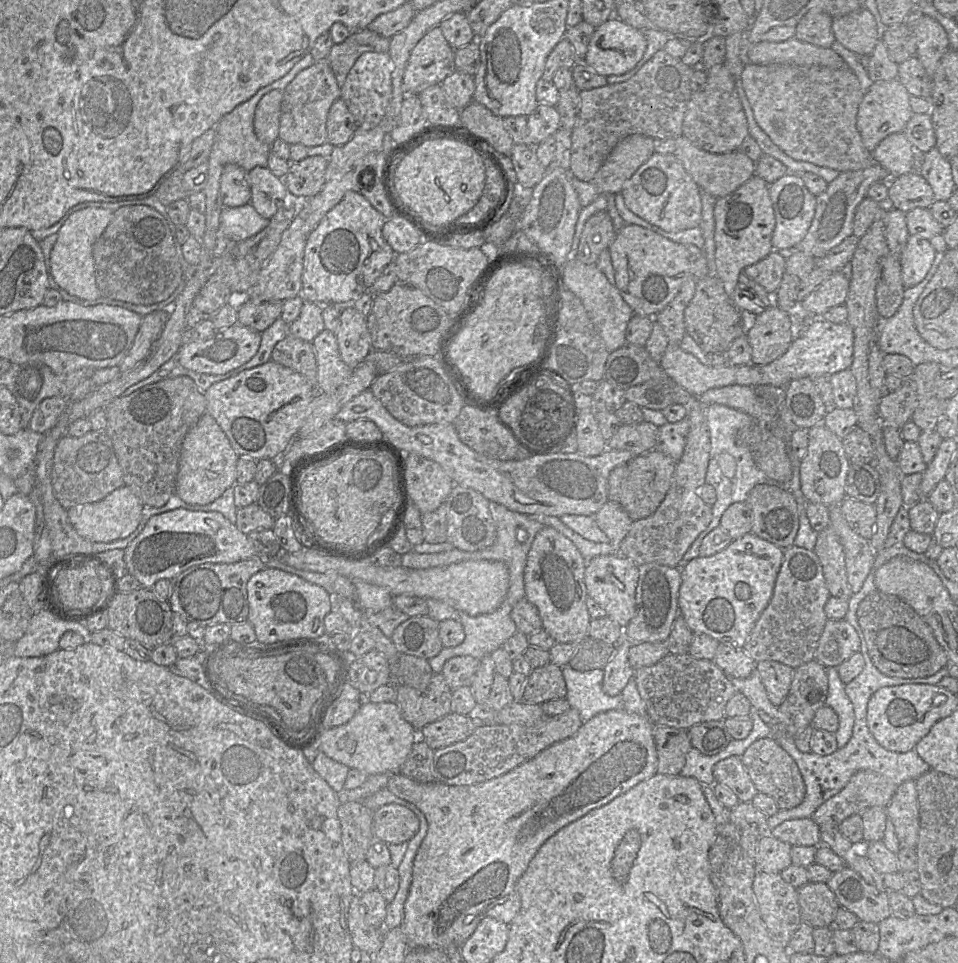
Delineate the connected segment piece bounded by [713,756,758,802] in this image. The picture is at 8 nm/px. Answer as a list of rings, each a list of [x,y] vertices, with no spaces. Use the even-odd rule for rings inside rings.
[[[730,756],[716,763],[713,775],[715,783],[727,786],[740,802],[752,802],[758,793],[739,756]]]

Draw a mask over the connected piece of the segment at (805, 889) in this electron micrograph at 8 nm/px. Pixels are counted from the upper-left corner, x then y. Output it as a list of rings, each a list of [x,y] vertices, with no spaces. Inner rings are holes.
[[[808,881],[797,889],[801,918],[812,927],[834,927],[840,907],[827,882]]]

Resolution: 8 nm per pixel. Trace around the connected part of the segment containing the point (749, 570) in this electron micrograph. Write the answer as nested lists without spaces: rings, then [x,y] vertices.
[[[748,533],[712,556],[698,556],[684,562],[681,568],[679,614],[694,634],[707,634],[719,643],[743,649],[772,599],[783,559],[782,548]]]

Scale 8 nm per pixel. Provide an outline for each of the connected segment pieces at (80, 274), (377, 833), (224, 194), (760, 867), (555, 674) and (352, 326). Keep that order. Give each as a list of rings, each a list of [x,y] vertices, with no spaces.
[[[87,207],[71,213],[59,229],[51,255],[51,273],[59,286],[73,296],[83,300],[101,297],[98,289],[93,260],[93,245],[113,218],[113,211],[107,208]]]
[[[398,803],[385,804],[372,814],[373,836],[389,844],[408,843],[417,833],[419,824],[415,812]]]
[[[226,164],[220,178],[220,194],[223,207],[250,203],[251,188],[247,181],[247,171],[236,164]]]
[[[769,833],[759,837],[755,857],[757,871],[780,873],[791,864],[790,844],[775,838]]]
[[[549,663],[533,669],[527,677],[522,702],[542,704],[550,700],[566,698],[567,687],[562,668]]]
[[[351,306],[340,314],[340,325],[335,332],[342,360],[356,368],[372,351],[366,316]]]

